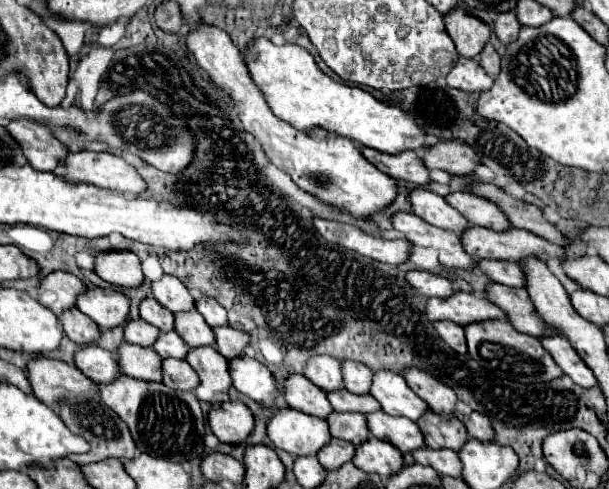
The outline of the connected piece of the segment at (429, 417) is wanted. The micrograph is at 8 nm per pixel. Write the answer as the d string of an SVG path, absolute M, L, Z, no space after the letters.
M427 409L417 419L417 425L423 431L425 445L431 449L447 447L451 451L459 451L459 447L463 447L463 443L467 441L465 425L457 417L447 419L447 415L439 415L439 413Z

